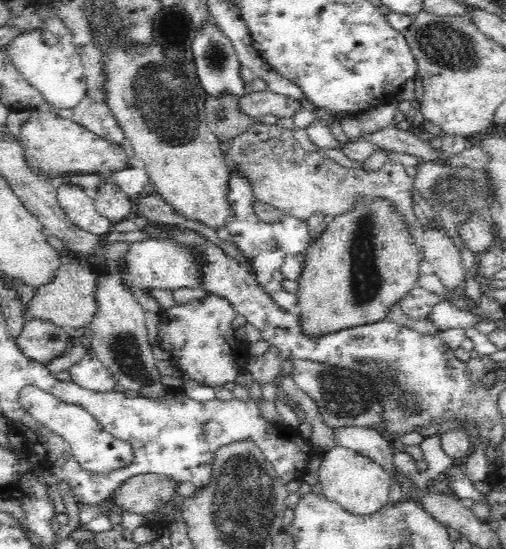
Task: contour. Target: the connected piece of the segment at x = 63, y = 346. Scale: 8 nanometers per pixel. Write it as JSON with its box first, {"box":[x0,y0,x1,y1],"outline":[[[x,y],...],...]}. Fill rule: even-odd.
{"box":[16,318,71,364],"outline":[[[29,318],[21,334],[16,338],[17,345],[30,360],[48,364],[63,356],[71,346],[71,331],[55,325],[53,321]]]}

